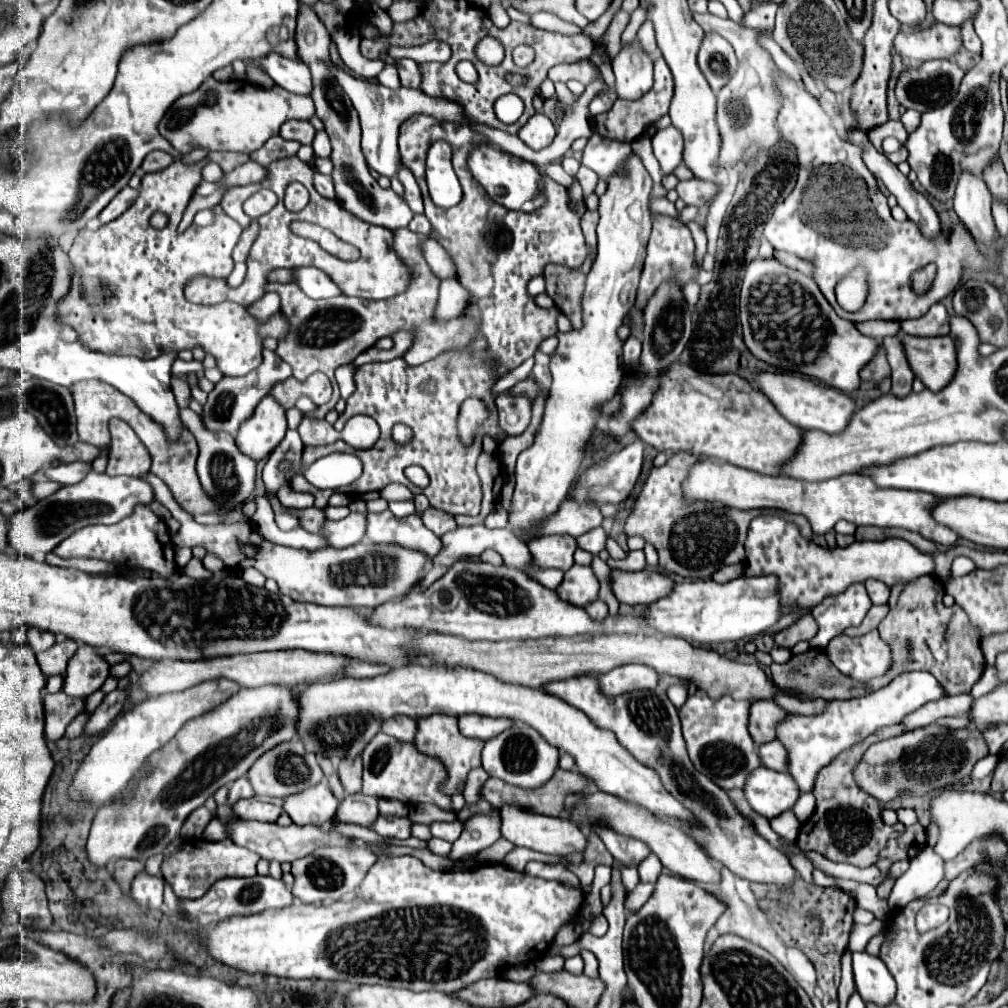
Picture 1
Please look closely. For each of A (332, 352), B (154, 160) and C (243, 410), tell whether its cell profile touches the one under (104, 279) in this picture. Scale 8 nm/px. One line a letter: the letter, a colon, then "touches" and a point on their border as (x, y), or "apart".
A: touches (286, 325)
B: touches (159, 170)
C: touches (250, 371)

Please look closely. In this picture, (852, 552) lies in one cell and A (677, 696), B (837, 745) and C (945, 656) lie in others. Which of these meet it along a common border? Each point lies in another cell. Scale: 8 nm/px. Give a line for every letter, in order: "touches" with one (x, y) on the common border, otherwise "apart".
A: apart
B: apart
C: touches (912, 579)

